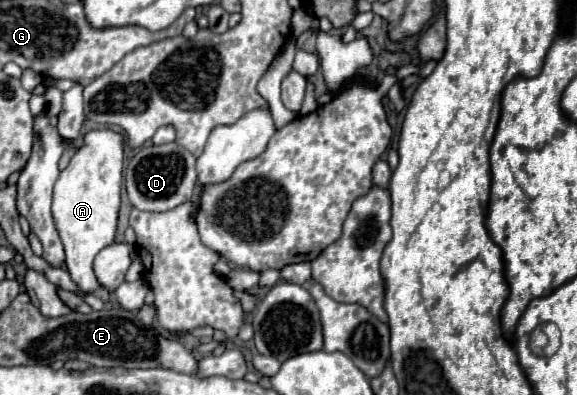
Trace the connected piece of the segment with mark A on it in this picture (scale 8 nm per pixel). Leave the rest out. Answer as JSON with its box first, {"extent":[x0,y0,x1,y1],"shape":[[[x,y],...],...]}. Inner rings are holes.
{"extent":[53,129,125,291],"shape":[[[113,129],[89,131],[83,137],[83,145],[71,157],[65,171],[61,171],[55,193],[53,193],[53,217],[65,245],[65,265],[71,279],[83,291],[97,291],[101,283],[93,271],[95,255],[113,243],[117,231],[117,211],[121,203],[123,185],[123,159],[125,159],[125,137]]]}

